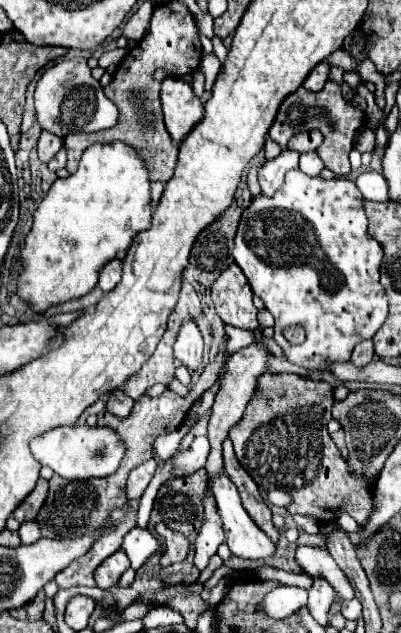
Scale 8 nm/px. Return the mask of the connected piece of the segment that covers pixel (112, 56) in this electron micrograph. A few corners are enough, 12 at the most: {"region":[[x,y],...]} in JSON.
{"region":[[118,48],[104,53],[98,66],[106,70],[119,65],[127,49]]}

